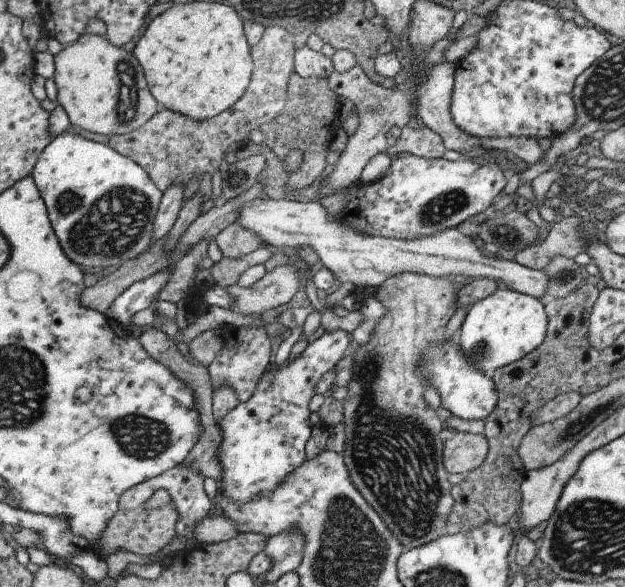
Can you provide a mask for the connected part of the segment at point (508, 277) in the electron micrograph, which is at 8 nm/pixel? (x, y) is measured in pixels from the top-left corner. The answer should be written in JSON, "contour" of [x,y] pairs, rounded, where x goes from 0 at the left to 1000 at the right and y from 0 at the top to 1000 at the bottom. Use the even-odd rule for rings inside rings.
{"contour":[[[408,339],[405,344],[392,348],[382,361],[379,378],[392,390],[411,399],[424,416],[430,416],[443,426],[467,426],[475,419],[498,419],[507,426],[518,453],[531,463],[533,472],[539,472],[539,486],[536,492],[542,492],[549,482],[566,484],[568,489],[590,482],[590,486],[606,487],[611,480],[626,472],[626,468],[638,468],[638,465],[677,465],[686,472],[755,472],[786,475],[792,482],[802,482],[802,489],[818,492],[826,497],[834,497],[840,503],[866,511],[872,492],[875,492],[875,468],[866,460],[846,458],[830,451],[821,443],[806,443],[795,440],[779,440],[770,434],[770,428],[757,416],[757,409],[741,397],[734,397],[731,390],[722,388],[706,397],[696,397],[690,404],[667,404],[661,409],[635,409],[629,405],[600,404],[600,400],[581,400],[573,397],[547,380],[547,373],[530,368],[530,376],[525,370],[530,368],[510,344],[475,344],[464,341],[445,339]]]}

